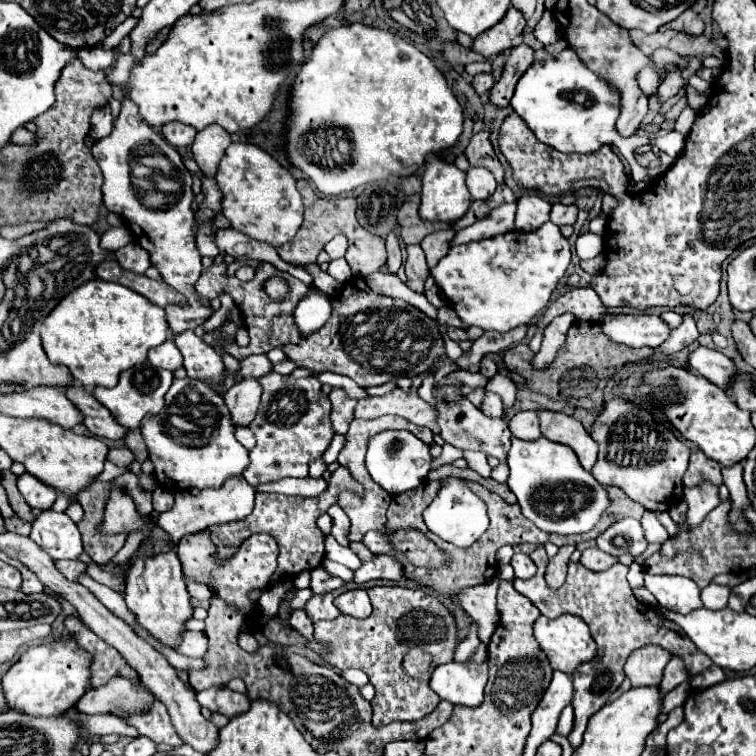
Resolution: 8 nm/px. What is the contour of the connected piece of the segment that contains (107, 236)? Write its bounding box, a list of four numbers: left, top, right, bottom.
[101,226,131,252]

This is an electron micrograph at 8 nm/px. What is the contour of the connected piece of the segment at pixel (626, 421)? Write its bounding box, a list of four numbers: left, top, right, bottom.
[589,398,689,512]

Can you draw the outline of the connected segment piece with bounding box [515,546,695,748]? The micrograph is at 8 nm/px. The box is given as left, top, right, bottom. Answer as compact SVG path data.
M539 546L529 556L537 564L537 574L529 580L515 580L515 588L523 596L527 596L541 610L541 614L571 612L571 614L581 616L589 624L591 636L597 642L597 656L591 662L579 664L577 670L571 674L573 688L575 688L575 694L573 694L575 726L569 734L569 742L575 748L583 740L583 732L585 732L585 726L591 714L603 708L609 696L625 680L623 666L633 650L643 648L647 644L657 644L661 648L695 648L695 644L681 632L681 628L675 622L667 620L661 612L655 612L655 608L641 604L633 596L633 592L629 590L629 582L625 578L627 568L623 564L615 564L607 572L597 574L597 572L583 568L579 562L569 562L565 584L557 590L551 590L545 582L545 568L547 568L545 548Z

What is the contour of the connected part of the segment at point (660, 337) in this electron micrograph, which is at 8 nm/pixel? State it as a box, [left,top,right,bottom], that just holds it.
[599,314,671,348]

